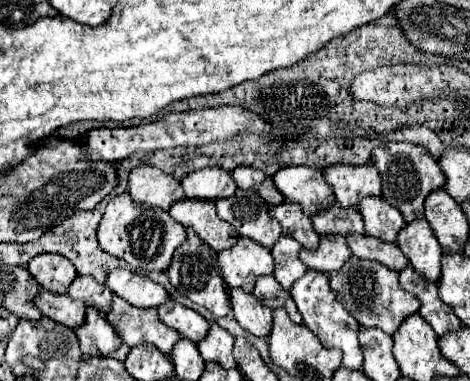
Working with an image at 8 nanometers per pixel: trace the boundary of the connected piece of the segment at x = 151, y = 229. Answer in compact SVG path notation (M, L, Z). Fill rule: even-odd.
M119 194L107 204L107 210L97 228L97 240L101 250L125 260L135 270L165 272L171 264L173 252L187 240L187 234L185 228L169 216L169 212L133 204L129 194Z

